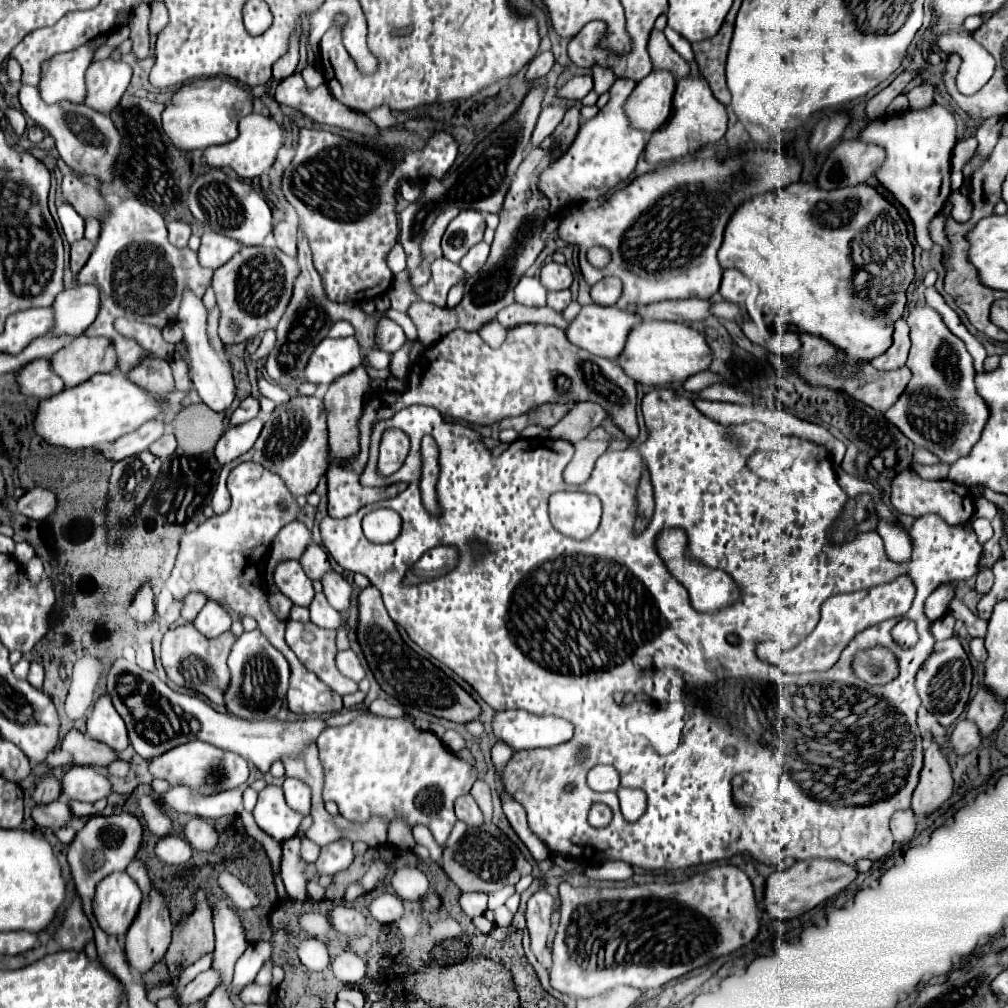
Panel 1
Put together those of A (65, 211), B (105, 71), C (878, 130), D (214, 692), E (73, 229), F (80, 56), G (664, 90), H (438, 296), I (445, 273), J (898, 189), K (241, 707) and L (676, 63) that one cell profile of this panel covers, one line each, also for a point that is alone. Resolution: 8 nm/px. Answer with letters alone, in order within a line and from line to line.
A E
B
C J
D
F
G
H I
K
L

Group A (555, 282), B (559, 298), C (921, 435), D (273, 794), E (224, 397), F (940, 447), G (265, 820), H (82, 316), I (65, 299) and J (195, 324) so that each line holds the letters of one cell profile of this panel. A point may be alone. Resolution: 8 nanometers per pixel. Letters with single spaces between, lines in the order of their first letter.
A
B
C F
D G
E J
H I

